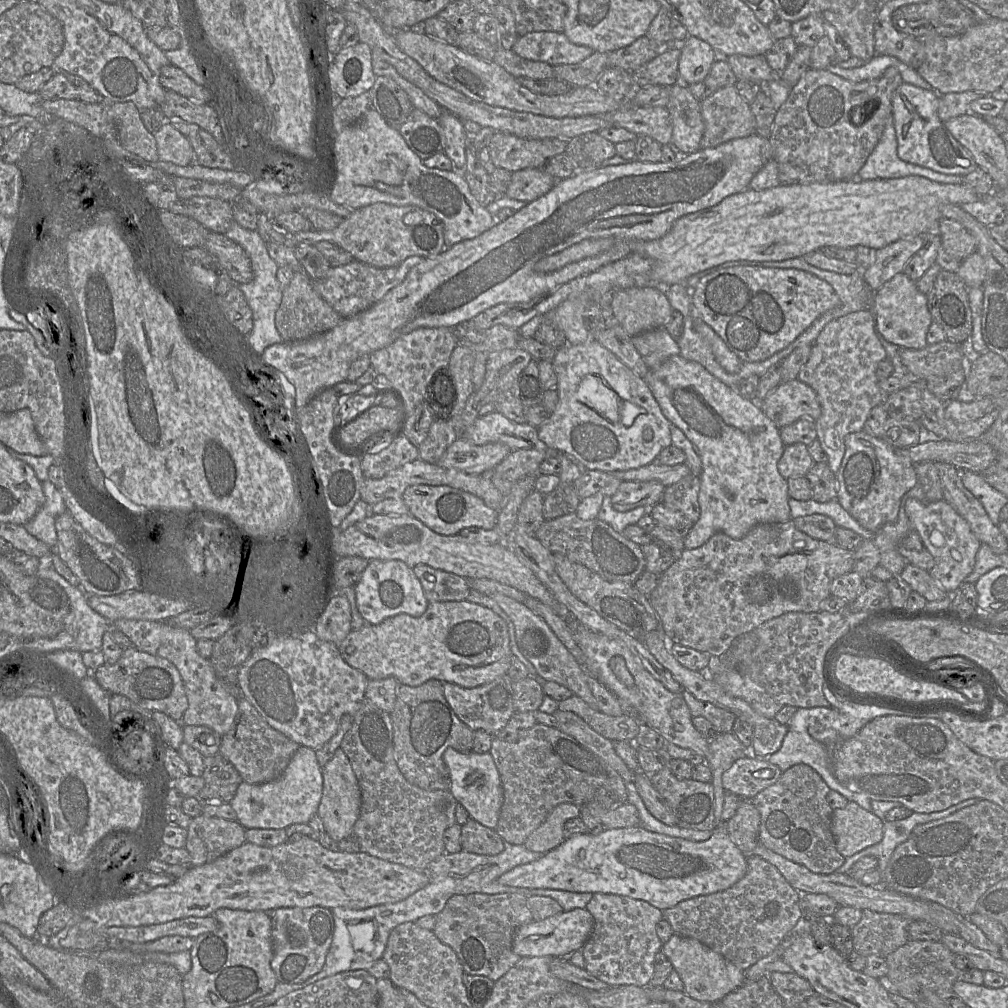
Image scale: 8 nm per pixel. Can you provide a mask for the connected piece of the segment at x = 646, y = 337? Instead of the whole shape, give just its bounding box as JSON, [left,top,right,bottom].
[632,328,680,370]

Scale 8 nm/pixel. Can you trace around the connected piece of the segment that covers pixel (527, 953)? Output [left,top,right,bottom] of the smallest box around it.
[513,908,594,957]

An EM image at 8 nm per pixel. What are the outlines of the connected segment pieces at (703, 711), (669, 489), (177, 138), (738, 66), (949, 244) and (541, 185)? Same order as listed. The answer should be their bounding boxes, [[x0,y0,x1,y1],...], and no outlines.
[[682,689,736,733],[661,473,700,524],[154,121,195,166],[726,54,777,86],[940,219,977,261],[505,168,557,202]]

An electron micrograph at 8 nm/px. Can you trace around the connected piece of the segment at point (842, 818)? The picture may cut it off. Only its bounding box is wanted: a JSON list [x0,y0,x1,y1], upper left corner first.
[831,801,884,858]

